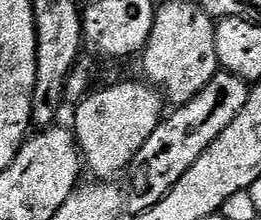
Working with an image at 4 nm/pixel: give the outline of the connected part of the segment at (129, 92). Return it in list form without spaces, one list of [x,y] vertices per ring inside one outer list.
[[[145,80],[118,81],[104,89],[93,90],[77,102],[72,130],[77,138],[81,160],[94,173],[118,173],[144,147],[144,139],[156,131],[164,116],[164,98]]]

